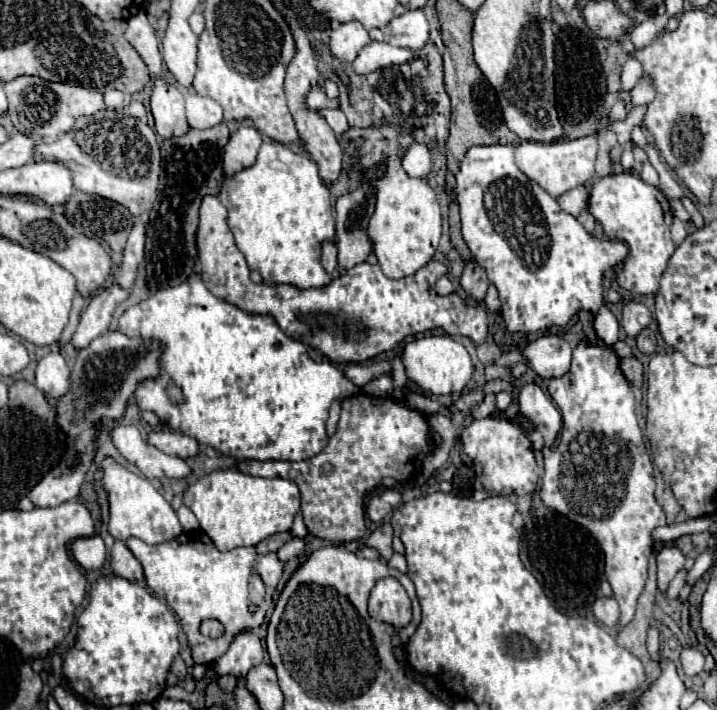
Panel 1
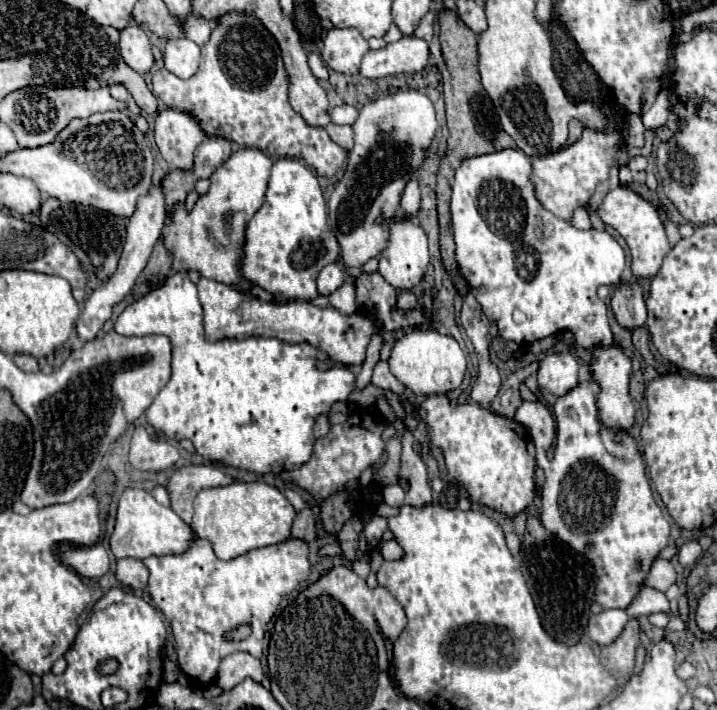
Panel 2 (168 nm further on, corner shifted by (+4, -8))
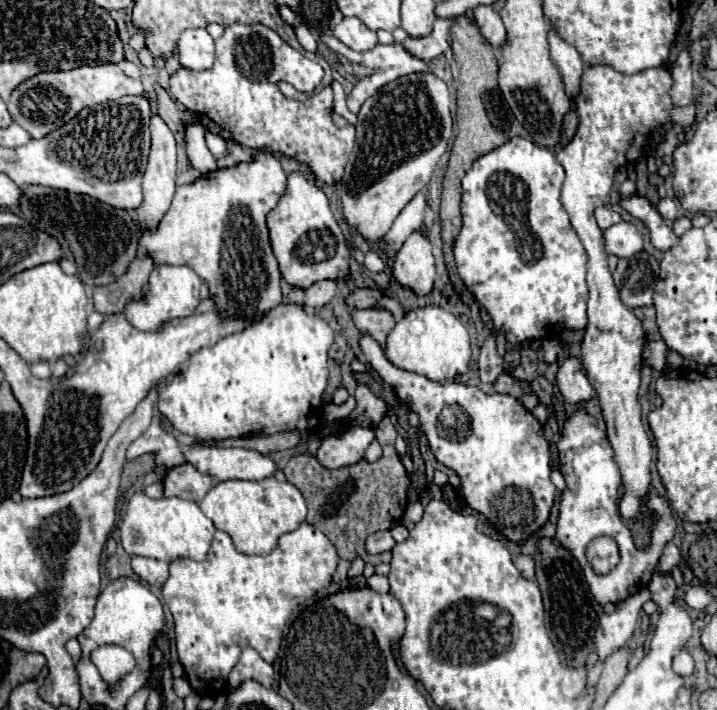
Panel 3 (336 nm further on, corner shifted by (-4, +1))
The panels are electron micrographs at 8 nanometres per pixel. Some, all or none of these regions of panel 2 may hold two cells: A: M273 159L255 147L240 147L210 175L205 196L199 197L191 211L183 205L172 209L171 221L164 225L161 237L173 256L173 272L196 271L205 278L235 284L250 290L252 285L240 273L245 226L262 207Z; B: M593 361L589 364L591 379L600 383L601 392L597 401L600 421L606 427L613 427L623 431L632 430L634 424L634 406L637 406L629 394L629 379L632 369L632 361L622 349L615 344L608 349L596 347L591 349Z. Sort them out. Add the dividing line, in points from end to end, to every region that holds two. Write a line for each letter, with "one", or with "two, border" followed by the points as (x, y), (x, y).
A: one
B: one

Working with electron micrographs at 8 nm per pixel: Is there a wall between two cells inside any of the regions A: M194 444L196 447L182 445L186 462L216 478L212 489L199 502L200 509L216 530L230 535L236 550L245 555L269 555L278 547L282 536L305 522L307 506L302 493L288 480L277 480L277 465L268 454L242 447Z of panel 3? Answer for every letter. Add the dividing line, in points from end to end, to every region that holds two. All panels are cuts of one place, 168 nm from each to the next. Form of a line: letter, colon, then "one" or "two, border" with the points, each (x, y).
A: two, border (274, 476), (267, 476), (259, 480), (230, 478), (216, 481)

